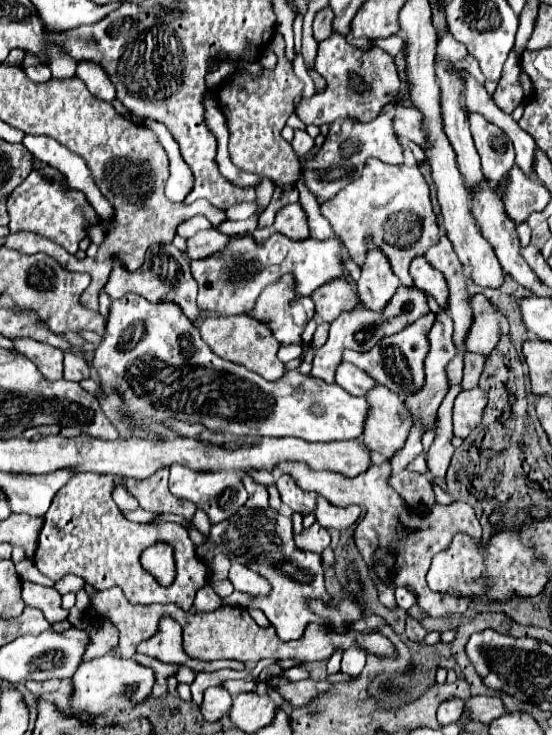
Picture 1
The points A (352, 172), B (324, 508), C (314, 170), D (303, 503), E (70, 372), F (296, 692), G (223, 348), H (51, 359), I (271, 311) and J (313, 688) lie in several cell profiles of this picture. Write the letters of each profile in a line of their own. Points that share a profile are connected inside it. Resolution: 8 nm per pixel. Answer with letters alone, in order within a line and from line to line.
A C
B
D
E
F J
G
H
I

